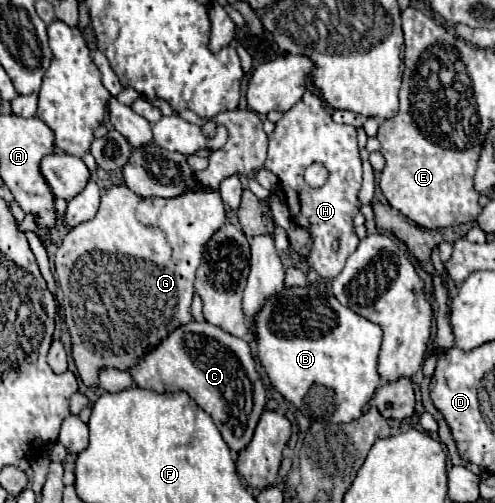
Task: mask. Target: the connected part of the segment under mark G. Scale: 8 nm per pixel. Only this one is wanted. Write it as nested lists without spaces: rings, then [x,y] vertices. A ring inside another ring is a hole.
[[[236,108],[230,112],[220,112],[212,118],[200,118],[192,110],[178,112],[184,120],[194,124],[206,124],[208,120],[216,124],[224,124],[228,128],[228,142],[224,148],[212,152],[208,156],[208,168],[204,172],[196,172],[196,180],[204,184],[208,190],[188,192],[188,196],[178,196],[176,200],[160,200],[160,198],[142,198],[134,194],[128,186],[114,186],[106,190],[102,196],[102,204],[98,214],[74,226],[56,252],[56,278],[62,288],[62,312],[64,322],[72,340],[72,360],[76,364],[76,374],[86,388],[98,388],[98,374],[102,368],[130,370],[140,364],[140,360],[156,348],[170,332],[178,326],[192,322],[190,304],[194,296],[194,278],[196,268],[204,256],[206,242],[224,226],[226,212],[218,194],[218,184],[232,174],[250,174],[264,166],[268,136],[262,128],[262,120],[254,110]],[[112,290],[116,290],[122,298],[112,298]]]

